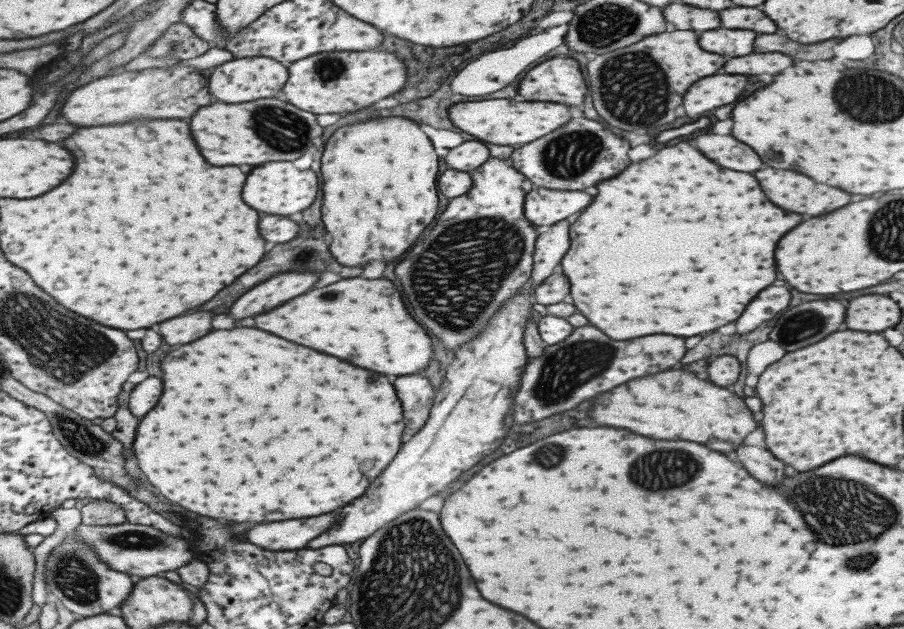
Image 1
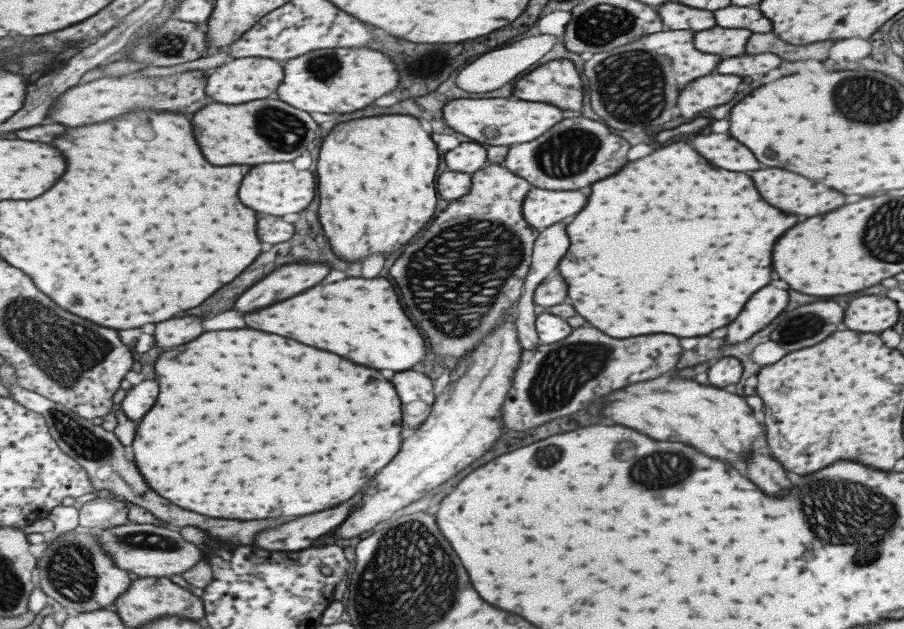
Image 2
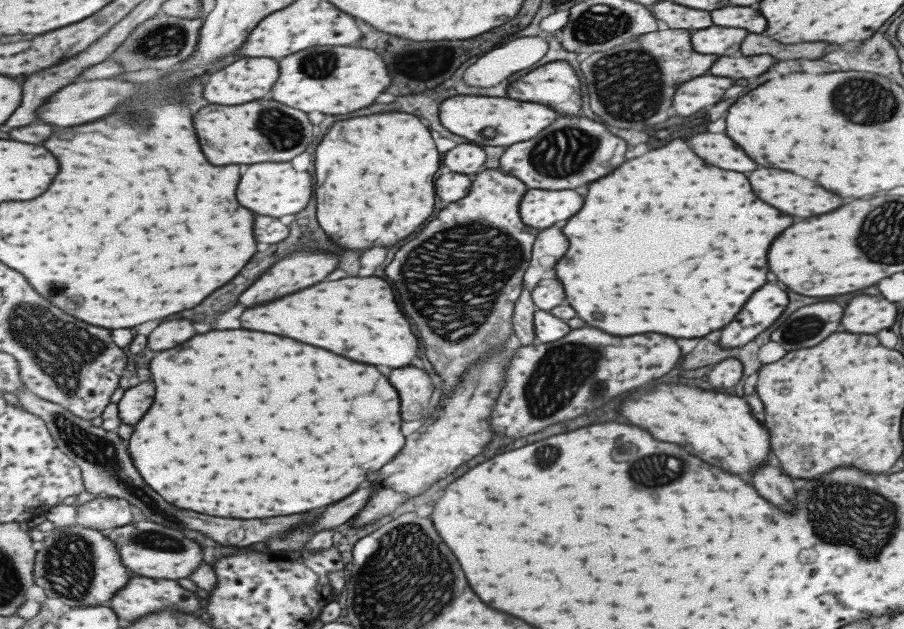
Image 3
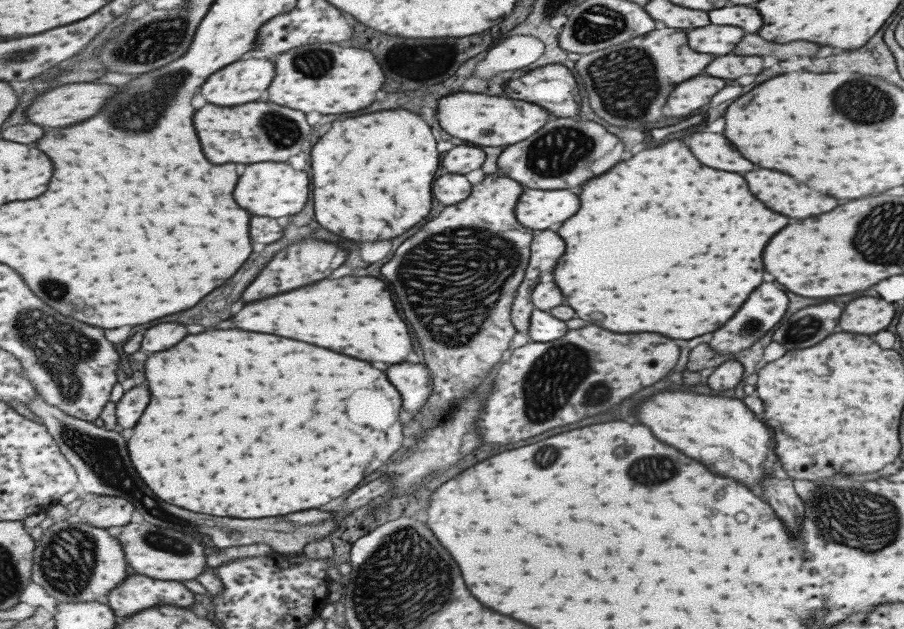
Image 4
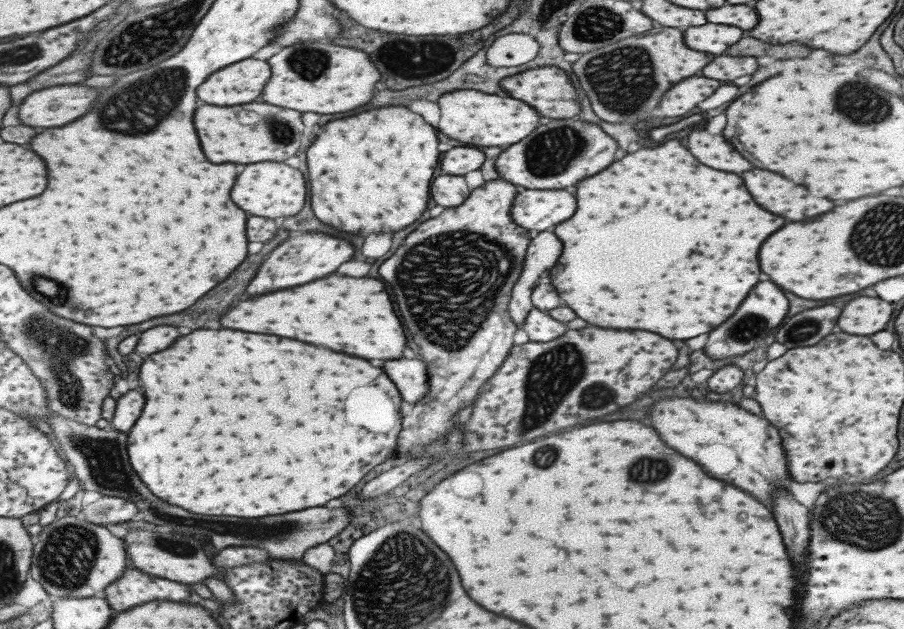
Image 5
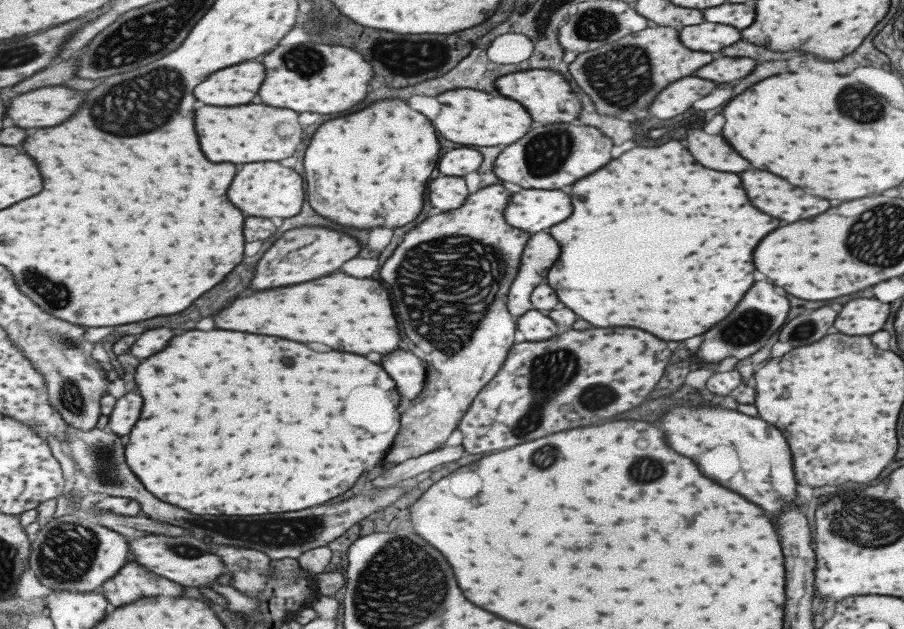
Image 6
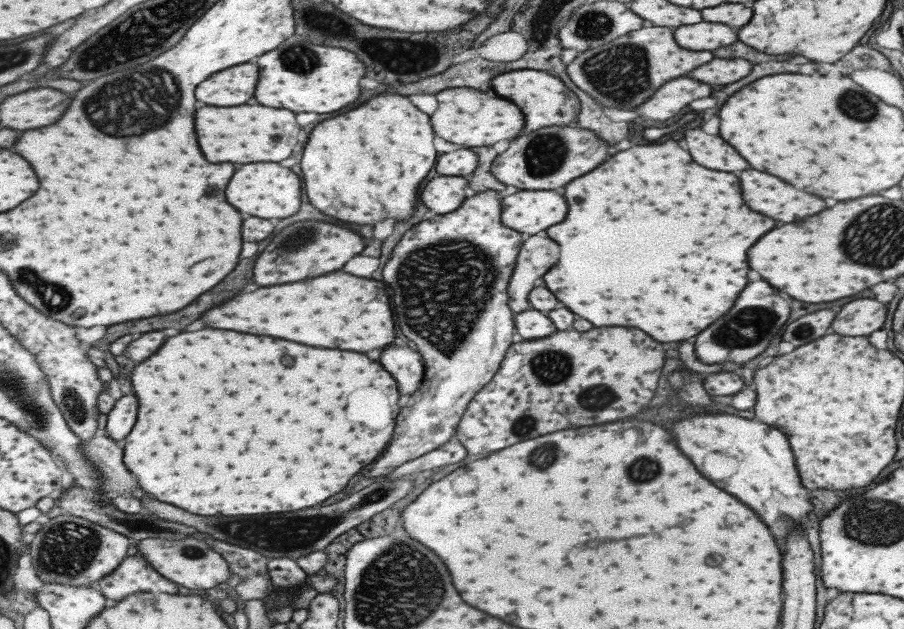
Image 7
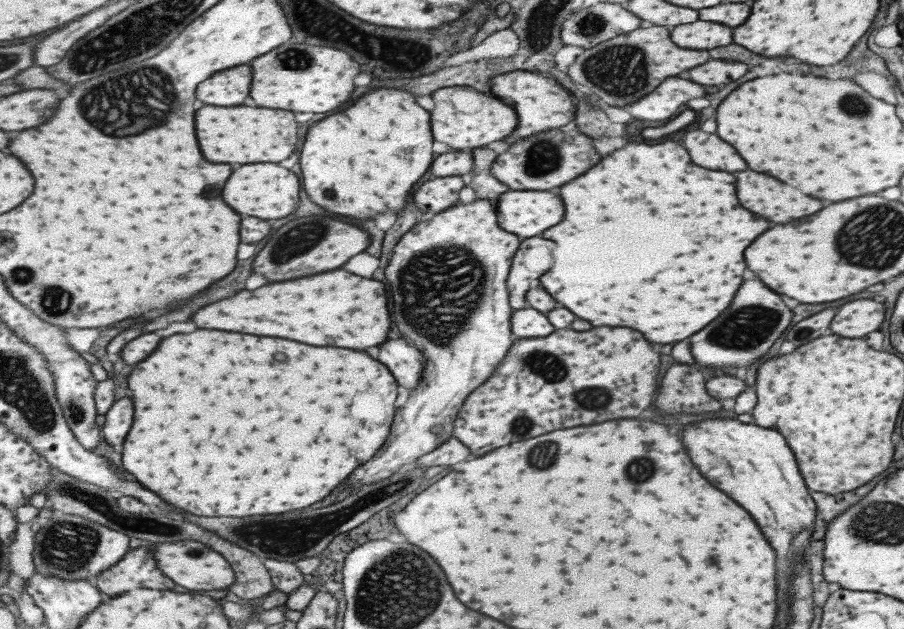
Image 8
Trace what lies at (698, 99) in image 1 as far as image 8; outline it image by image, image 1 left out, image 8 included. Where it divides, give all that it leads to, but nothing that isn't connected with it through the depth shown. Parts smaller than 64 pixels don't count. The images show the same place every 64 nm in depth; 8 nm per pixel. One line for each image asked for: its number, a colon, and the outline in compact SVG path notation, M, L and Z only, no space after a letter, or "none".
2: M709 74L709 76L697 78L689 82L689 86L685 86L685 90L681 90L681 94L677 96L679 114L685 118L695 118L703 110L721 106L735 96L739 84L741 84L741 78L729 76L729 74L727 76Z
3: M699 76L675 90L673 96L673 110L677 116L691 116L705 106L717 104L725 90L731 88L735 80L731 78L717 78L717 76Z
4: M697 76L689 78L687 82L681 82L673 88L667 100L667 108L671 116L687 116L693 110L701 108L709 102L711 96L715 96L727 82L721 78L711 76Z
5: M685 78L669 88L667 94L663 94L659 108L665 112L665 116L683 116L691 108L695 108L701 100L705 100L709 94L713 94L715 88L719 88L721 82L711 78Z
6: M693 76L681 78L677 82L669 84L665 90L661 90L661 94L657 94L657 98L651 102L649 110L659 120L673 118L673 116L689 110L693 100L707 96L713 88L715 88L715 84L709 80L701 80L701 78L693 78Z
7: M673 78L671 82L665 82L665 86L657 88L649 102L643 102L637 112L645 118L661 122L679 114L691 100L705 98L709 94L711 88L703 82L691 78Z
8: M675 76L661 82L657 90L641 98L637 104L625 106L625 112L639 120L667 120L677 114L677 108L681 110L687 100L701 96L705 96L703 86Z

